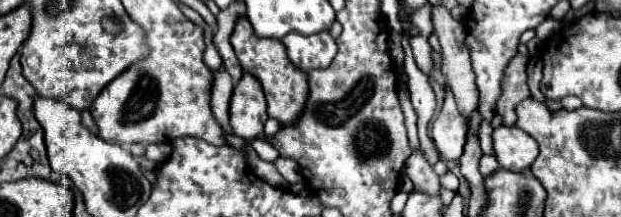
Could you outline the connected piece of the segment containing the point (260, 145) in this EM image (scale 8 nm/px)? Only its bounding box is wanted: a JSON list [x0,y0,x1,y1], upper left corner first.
[252,138,278,162]

